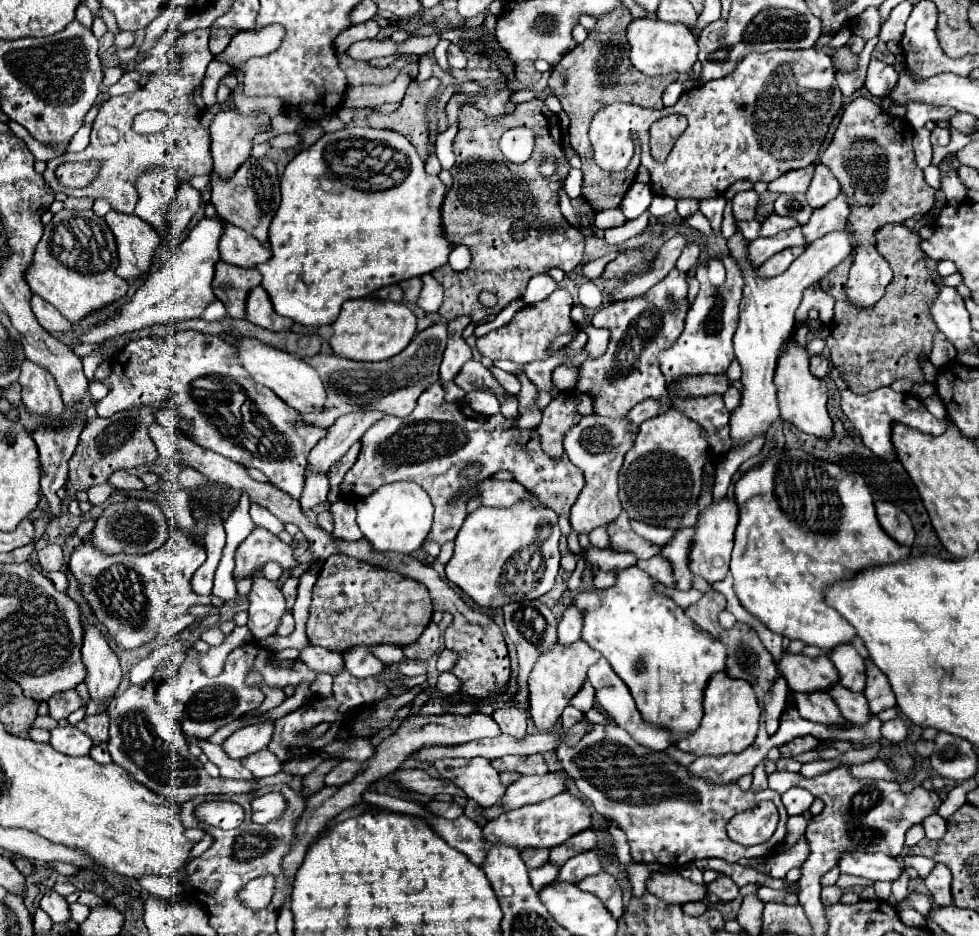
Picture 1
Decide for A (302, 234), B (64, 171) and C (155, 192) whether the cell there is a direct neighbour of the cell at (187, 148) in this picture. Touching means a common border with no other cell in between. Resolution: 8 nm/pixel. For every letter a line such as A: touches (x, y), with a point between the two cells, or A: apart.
A: apart
B: touches (72, 162)
C: touches (151, 168)

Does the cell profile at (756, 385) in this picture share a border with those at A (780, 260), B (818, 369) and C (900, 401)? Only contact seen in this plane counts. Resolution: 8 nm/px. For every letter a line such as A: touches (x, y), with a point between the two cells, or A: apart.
A: touches (781, 273)
B: apart
C: apart

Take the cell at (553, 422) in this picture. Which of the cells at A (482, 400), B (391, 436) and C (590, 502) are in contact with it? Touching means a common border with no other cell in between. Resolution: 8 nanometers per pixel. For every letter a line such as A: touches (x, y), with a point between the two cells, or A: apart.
A: apart
B: touches (543, 449)
C: touches (568, 431)

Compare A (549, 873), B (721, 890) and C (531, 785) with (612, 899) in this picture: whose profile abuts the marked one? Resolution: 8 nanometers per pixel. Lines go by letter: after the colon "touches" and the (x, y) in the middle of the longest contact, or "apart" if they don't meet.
A: apart
B: apart
C: apart

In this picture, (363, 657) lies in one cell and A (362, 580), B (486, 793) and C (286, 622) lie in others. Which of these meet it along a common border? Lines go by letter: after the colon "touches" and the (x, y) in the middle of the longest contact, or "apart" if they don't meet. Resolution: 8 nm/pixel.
A: touches (354, 646)
B: apart
C: apart

